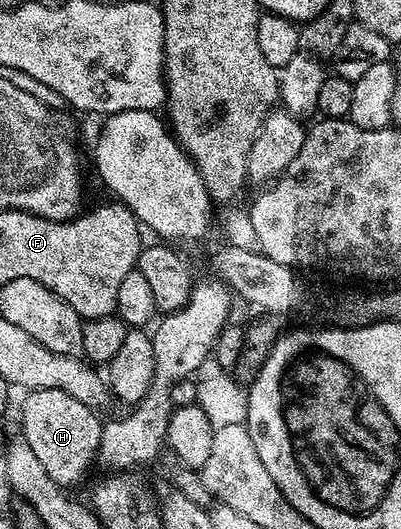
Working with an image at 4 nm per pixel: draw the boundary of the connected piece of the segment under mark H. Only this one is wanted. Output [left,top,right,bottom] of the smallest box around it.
[20,388,102,489]

